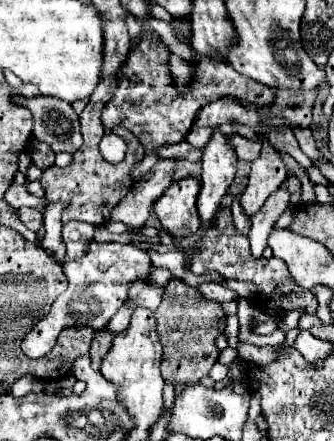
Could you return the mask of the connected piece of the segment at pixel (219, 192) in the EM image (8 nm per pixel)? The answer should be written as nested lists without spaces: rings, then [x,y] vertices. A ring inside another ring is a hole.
[[[214,131],[202,155],[202,183],[198,193],[198,213],[204,227],[210,227],[222,207],[222,199],[236,175],[236,153],[220,131]]]

